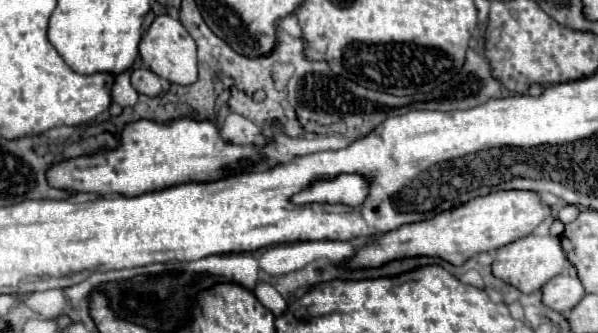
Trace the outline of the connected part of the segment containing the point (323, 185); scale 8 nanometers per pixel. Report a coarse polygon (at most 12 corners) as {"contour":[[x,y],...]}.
{"contour":[[339,174],[313,180],[293,204],[359,206],[369,178]]}

